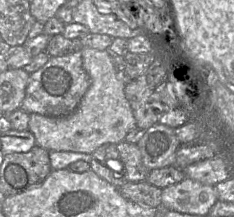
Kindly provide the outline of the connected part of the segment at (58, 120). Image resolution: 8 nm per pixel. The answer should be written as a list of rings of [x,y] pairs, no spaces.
[[[90,47],[81,49],[83,67],[90,78],[90,87],[81,99],[76,110],[63,117],[48,117],[30,114],[28,130],[34,135],[37,146],[48,151],[71,151],[92,154],[104,144],[118,144],[124,141],[127,133],[136,127],[130,104],[125,96],[125,84],[117,77],[109,50],[97,50]]]

